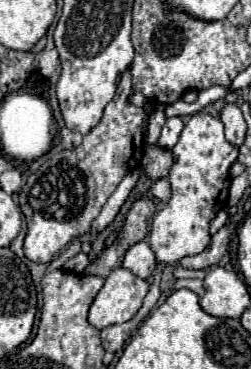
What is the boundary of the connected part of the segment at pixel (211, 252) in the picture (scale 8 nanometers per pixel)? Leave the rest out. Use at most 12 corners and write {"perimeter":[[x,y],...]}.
{"perimeter":[[231,225],[211,237],[201,253],[179,263],[191,269],[207,269],[219,263],[227,251]]}

